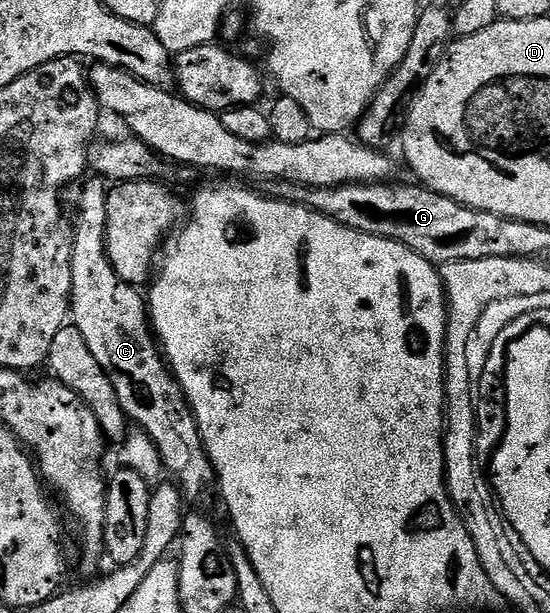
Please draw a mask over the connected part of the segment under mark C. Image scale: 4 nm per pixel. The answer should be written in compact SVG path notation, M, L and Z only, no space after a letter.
M100 178L85 179L84 189L80 192L80 209L76 212L76 228L74 224L74 239L72 241L72 303L70 305L70 320L75 331L86 338L86 346L90 346L90 354L98 358L98 366L106 370L110 382L114 386L114 394L118 394L118 402L122 402L122 410L129 421L139 431L148 435L158 446L158 454L164 463L164 471L170 477L171 483L179 488L185 501L192 502L203 492L213 491L217 483L216 472L198 430L198 422L192 413L184 391L172 374L172 369L165 360L163 351L153 333L148 319L148 305L139 287L128 284L114 270L106 250L106 202L109 189Z

